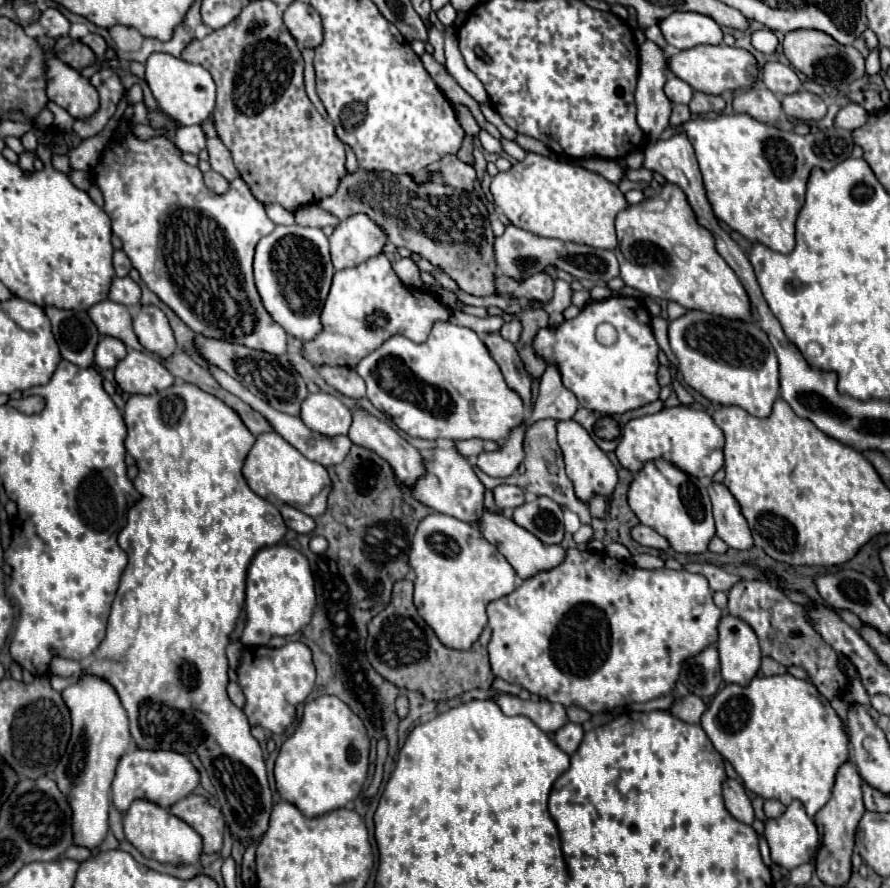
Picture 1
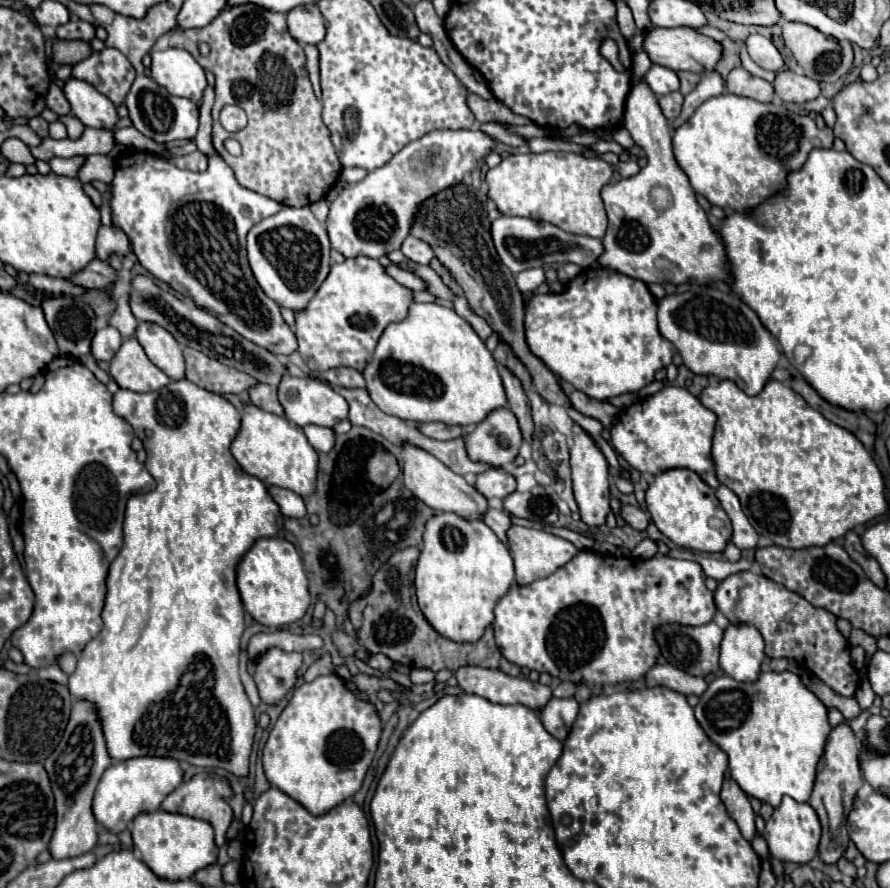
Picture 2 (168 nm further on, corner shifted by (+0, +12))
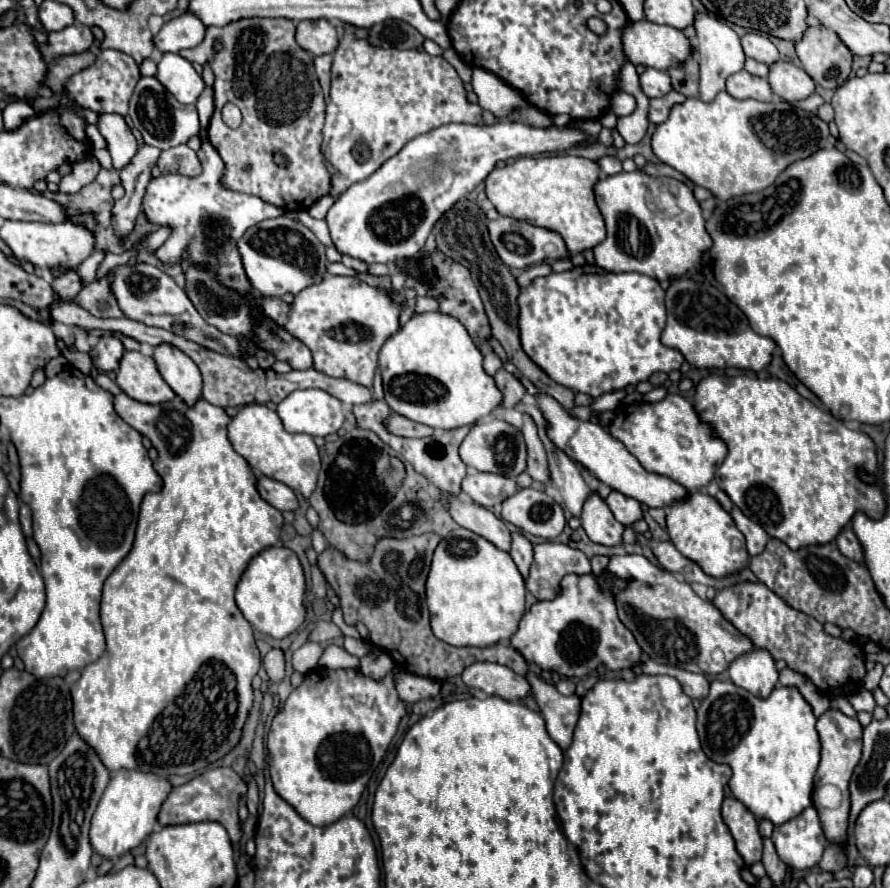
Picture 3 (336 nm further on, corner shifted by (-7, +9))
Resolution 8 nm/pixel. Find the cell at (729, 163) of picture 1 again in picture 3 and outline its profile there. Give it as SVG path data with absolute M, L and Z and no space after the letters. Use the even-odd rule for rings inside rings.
M722 90L716 94L712 102L704 102L700 98L686 98L682 104L674 104L668 120L658 124L652 134L652 150L664 164L682 172L696 186L708 188L716 198L732 198L736 194L764 190L792 162L808 158L816 150L826 148L828 138L828 124L820 120L816 114L810 114L794 104L788 104L784 100L736 100Z

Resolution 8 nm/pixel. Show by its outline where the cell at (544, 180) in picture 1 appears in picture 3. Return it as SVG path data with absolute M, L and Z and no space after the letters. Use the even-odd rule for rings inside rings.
M546 156L546 158L518 158L514 164L494 168L484 184L486 196L498 214L526 220L534 226L552 230L562 236L568 252L574 256L582 250L594 248L606 238L604 220L596 206L592 186L598 182L600 168L596 162L578 156Z

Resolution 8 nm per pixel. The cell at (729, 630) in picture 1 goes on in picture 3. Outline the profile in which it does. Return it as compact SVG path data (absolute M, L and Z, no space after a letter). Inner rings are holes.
M752 650L736 658L728 668L732 684L752 692L756 698L768 698L778 686L778 670L766 650Z

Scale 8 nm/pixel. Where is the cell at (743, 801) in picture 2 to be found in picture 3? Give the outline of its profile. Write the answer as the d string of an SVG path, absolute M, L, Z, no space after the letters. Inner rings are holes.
M732 796L724 798L722 820L728 826L736 850L746 866L752 866L762 858L762 836L758 834L758 820Z

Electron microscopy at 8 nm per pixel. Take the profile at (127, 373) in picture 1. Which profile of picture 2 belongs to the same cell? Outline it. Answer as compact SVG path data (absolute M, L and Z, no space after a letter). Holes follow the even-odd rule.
M135 337L125 339L121 349L115 353L111 361L111 377L119 387L137 393L157 391L169 383L169 377L155 363L151 363Z

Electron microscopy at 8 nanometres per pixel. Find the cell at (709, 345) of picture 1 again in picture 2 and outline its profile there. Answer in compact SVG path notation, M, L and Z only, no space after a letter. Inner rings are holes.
M693 285L681 295L669 295L659 301L659 331L669 339L683 357L683 365L697 375L713 375L717 379L735 381L741 391L755 397L763 391L773 369L777 367L781 353L777 339L761 323L757 313L737 293L727 293L721 285Z

